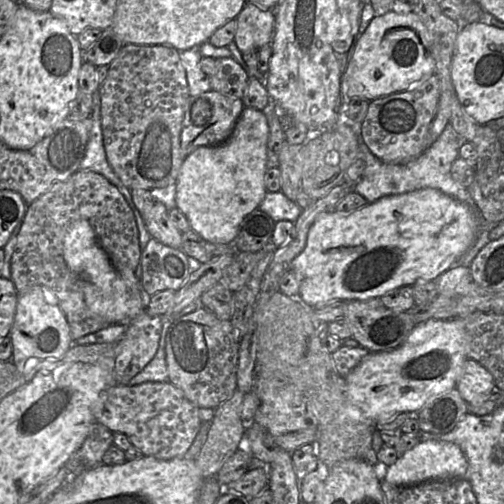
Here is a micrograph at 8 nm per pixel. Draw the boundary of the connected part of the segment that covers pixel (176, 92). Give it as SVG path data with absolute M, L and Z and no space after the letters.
M123 45L118 56L109 64L107 77L98 89L107 161L129 189L151 190L175 184L187 156L181 149L181 131L184 108L191 95L179 52L167 45Z

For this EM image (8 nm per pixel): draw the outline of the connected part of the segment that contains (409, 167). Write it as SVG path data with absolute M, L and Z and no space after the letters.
M344 117L344 121L357 135L359 142L358 158L365 163L363 174L354 185L354 192L361 194L367 203L374 202L386 195L402 194L422 188L434 188L443 193L469 204L475 209L469 188L462 186L451 175L453 162L460 157L459 150L465 142L453 129L450 122L446 125L437 140L430 145L418 158L406 164L388 164L377 159L364 144L361 136L361 124Z

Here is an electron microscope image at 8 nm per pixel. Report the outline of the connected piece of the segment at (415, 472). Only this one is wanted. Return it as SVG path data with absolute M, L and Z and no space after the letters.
M429 440L420 442L401 455L394 464L386 467L383 480L399 486L408 486L434 479L465 478L467 469L467 458L457 444L441 440Z

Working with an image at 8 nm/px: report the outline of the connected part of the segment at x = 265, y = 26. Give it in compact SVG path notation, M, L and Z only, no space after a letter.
M247 2L235 20L237 27L233 42L242 53L259 50L271 43L274 33L274 10L261 9Z

